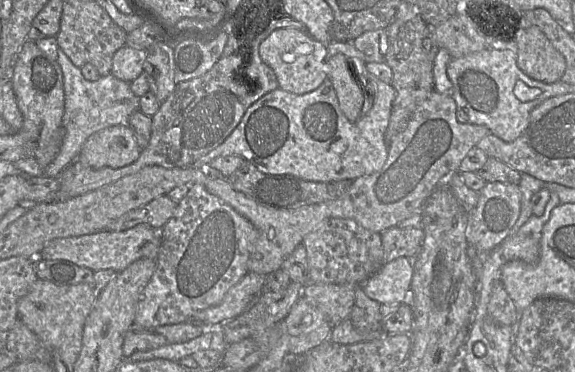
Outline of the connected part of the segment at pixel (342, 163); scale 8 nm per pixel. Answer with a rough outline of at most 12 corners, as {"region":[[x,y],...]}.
{"region":[[346,56],[371,107],[342,113],[329,76],[277,88],[192,167],[236,155],[261,173],[314,182],[379,171],[396,91]]}

